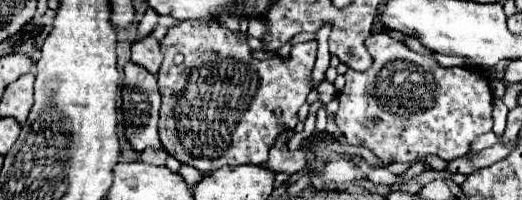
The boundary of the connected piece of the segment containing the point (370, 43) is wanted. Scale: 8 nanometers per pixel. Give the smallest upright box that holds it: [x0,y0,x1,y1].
[335,32,493,164]

